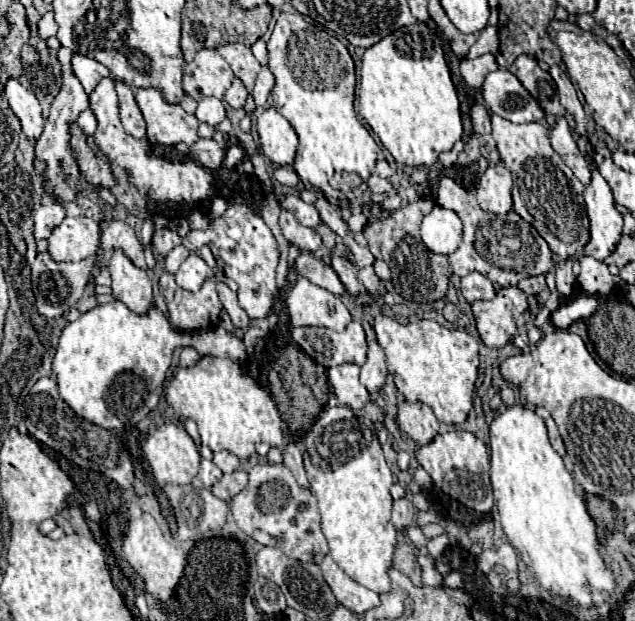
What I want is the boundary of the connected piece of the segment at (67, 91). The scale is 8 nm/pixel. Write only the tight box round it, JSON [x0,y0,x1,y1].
[36,47,88,203]

